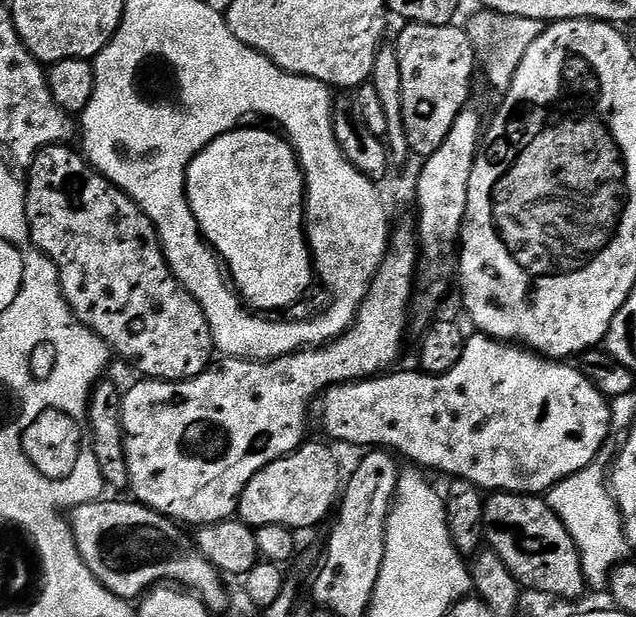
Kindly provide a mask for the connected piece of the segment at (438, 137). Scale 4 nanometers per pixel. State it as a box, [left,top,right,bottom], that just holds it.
[396,24,476,156]

